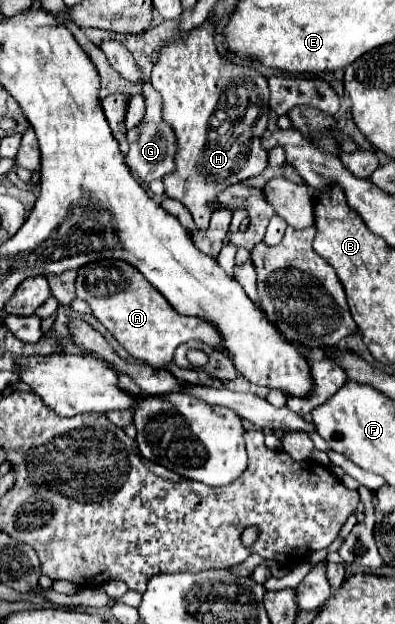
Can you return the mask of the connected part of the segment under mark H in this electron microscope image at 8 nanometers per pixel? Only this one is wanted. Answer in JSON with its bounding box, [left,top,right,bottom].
[151,20,269,230]

